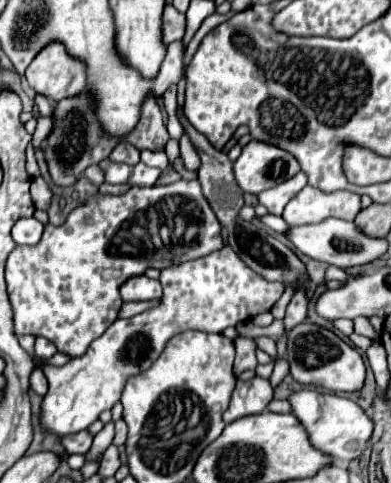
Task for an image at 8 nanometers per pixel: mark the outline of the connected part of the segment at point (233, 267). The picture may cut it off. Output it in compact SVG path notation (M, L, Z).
M228 245L208 257L164 267L160 271L160 283L164 295L156 309L148 309L130 319L116 319L82 357L74 357L62 367L40 363L50 385L40 411L40 427L44 433L66 437L88 429L102 411L112 409L112 405L120 401L126 381L146 371L174 335L188 329L220 333L230 325L270 311L282 297L280 283L268 283L252 273Z

